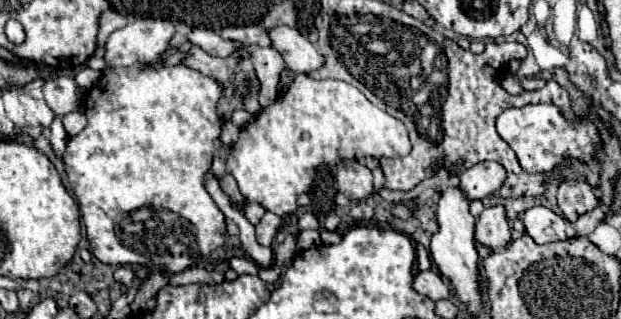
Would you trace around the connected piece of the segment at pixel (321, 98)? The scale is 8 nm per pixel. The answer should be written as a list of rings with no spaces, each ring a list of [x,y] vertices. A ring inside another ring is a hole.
[[[296,75],[290,89],[282,99],[274,103],[274,107],[262,111],[256,117],[256,123],[248,123],[240,129],[240,139],[232,145],[226,167],[238,181],[238,189],[248,203],[260,203],[264,209],[282,217],[286,213],[292,213],[296,209],[296,197],[312,187],[314,171],[318,165],[336,165],[338,161],[356,159],[358,155],[370,155],[378,159],[404,157],[408,153],[410,139],[404,123],[374,107],[356,87],[338,79],[316,81],[308,75]]]

